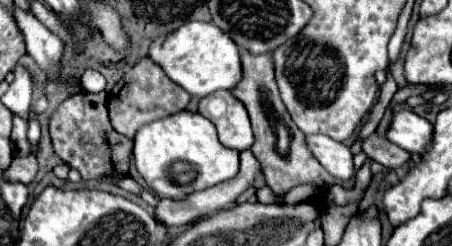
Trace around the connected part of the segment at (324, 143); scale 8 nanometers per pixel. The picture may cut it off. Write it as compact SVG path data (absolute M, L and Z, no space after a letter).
M307 135L307 145L315 159L339 181L349 181L355 173L353 153L345 143L339 143L327 135Z

